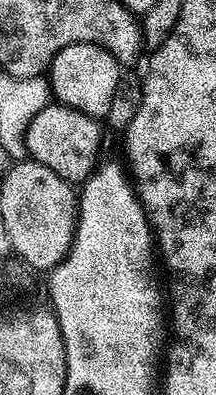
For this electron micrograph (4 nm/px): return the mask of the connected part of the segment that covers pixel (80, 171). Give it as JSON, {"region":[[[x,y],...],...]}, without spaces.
{"region":[[[50,102],[38,110],[34,118],[30,118],[30,126],[24,135],[28,156],[49,170],[54,170],[58,178],[69,184],[83,185],[98,166],[96,158],[100,154],[100,124],[97,117],[87,116],[59,102]]]}

